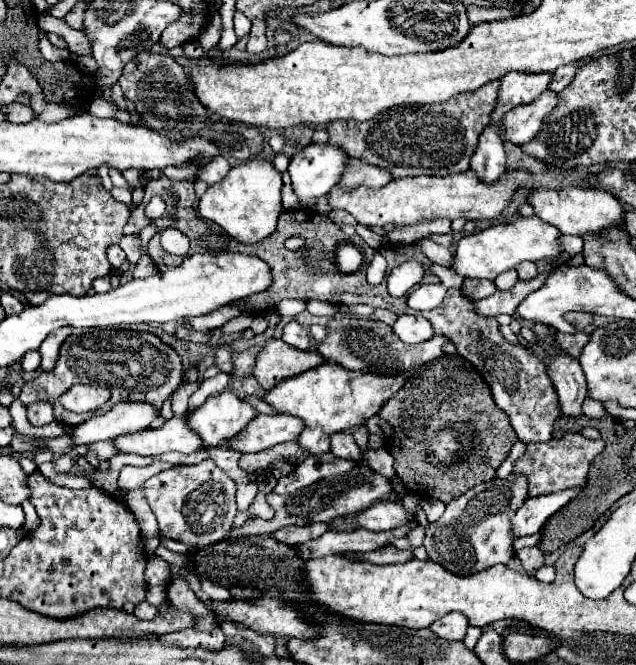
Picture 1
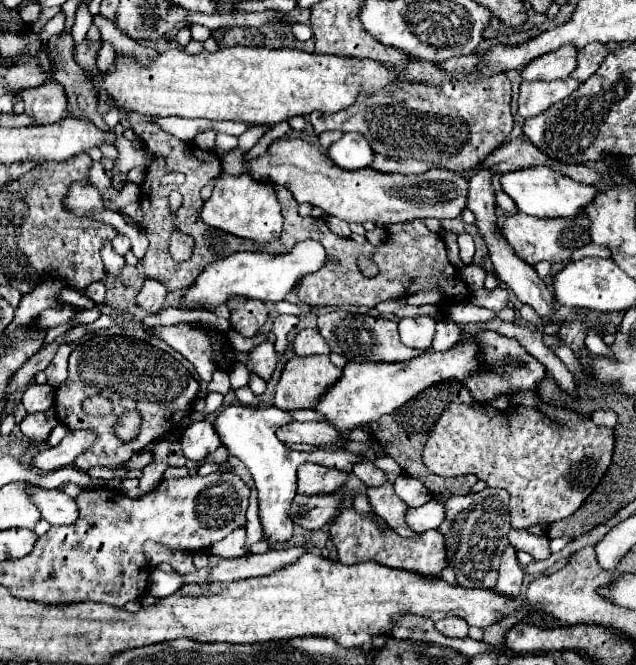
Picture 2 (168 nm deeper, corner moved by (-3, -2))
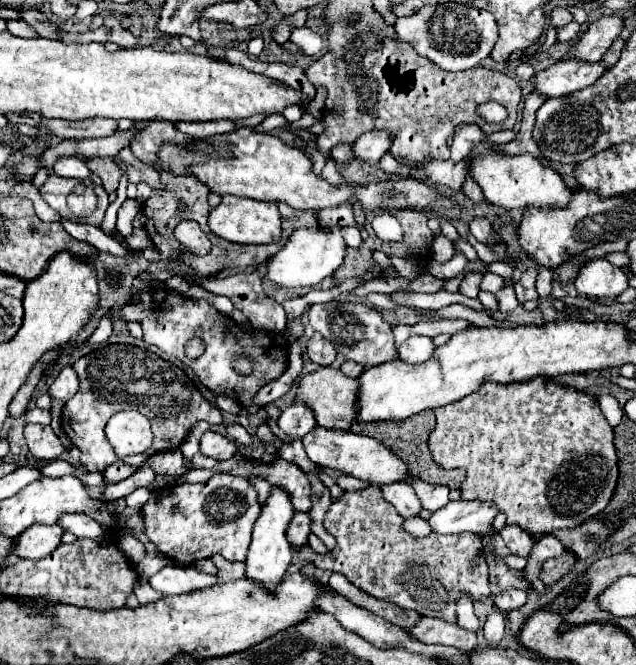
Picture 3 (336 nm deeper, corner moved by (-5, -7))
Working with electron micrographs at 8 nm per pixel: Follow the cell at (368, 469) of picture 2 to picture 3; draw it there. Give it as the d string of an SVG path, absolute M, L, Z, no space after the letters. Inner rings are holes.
M407 482L381 484L379 488L381 488L385 500L387 500L389 504L393 504L393 506L397 508L397 512L399 512L403 518L409 518L409 516L419 514L421 502L419 502L415 490L413 490Z

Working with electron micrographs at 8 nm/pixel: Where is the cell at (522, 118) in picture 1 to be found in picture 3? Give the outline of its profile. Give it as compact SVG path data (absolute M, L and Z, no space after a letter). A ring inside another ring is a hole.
M577 60L555 62L553 66L533 76L533 84L535 84L533 92L543 96L545 100L561 98L565 94L573 94L581 88L587 88L603 72L605 68L601 68L601 62L595 62L595 64L585 64Z

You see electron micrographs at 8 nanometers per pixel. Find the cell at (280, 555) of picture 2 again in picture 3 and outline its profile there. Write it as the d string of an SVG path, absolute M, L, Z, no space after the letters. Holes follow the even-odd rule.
M167 564L163 570L153 574L149 578L149 584L169 596L169 594L189 594L193 590L209 588L213 584L219 584L217 574L203 574L197 572L193 566L181 566L181 564Z

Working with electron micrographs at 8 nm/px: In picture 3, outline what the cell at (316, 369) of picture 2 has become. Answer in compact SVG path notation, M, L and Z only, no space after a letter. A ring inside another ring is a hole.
M319 366L315 372L301 376L299 392L295 396L297 404L305 404L313 410L313 416L323 428L349 430L353 422L353 400L357 396L357 380L345 376L341 370L333 366Z

